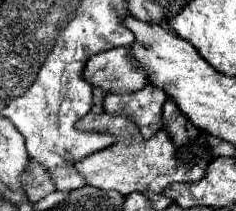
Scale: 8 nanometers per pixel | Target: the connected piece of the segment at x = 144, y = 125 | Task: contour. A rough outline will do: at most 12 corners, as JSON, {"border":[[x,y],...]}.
{"border":[[149,83],[127,95],[109,93],[105,113],[133,117],[149,139],[161,129],[165,91]]}

